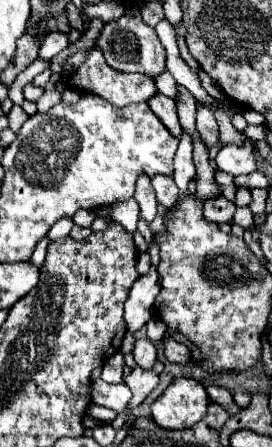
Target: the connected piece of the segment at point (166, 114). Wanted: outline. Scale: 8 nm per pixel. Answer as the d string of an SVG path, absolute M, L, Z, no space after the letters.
M158 93L158 95L154 95L154 97L148 101L148 105L150 105L150 109L156 113L156 117L168 127L168 131L170 131L176 139L180 139L182 127L180 127L178 119L176 119L176 103L174 103L174 99Z

